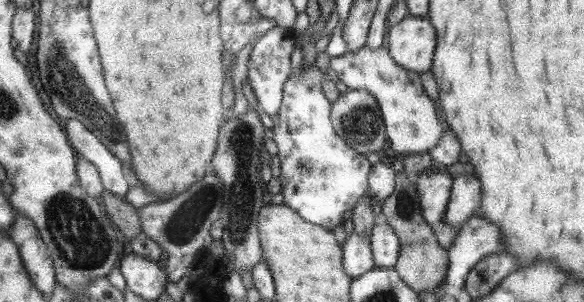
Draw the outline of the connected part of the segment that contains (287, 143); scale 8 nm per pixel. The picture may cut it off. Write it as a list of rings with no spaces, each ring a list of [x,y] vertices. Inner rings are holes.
[[[314,62],[313,65],[310,65],[310,67],[304,68],[302,66],[302,69],[300,72],[298,72],[298,74],[293,73],[292,77],[288,78],[288,81],[283,87],[283,90],[283,107],[279,111],[279,114],[276,114],[276,116],[272,117],[272,120],[274,121],[273,140],[276,142],[276,146],[278,148],[277,157],[279,160],[279,166],[281,167],[281,173],[278,180],[281,183],[281,194],[284,195],[283,204],[291,207],[292,210],[295,210],[306,222],[316,223],[317,225],[325,226],[330,230],[333,230],[336,228],[336,226],[344,226],[344,223],[346,222],[346,219],[344,219],[344,214],[346,214],[348,210],[353,210],[356,204],[359,204],[360,198],[369,195],[369,185],[367,181],[371,175],[372,164],[370,164],[368,159],[366,159],[365,155],[356,154],[356,151],[352,149],[351,146],[348,146],[347,142],[344,142],[344,139],[340,137],[338,133],[336,133],[335,128],[331,124],[332,102],[327,98],[327,96],[324,96],[322,72],[320,72],[320,70],[318,70],[316,67],[316,62]]]

